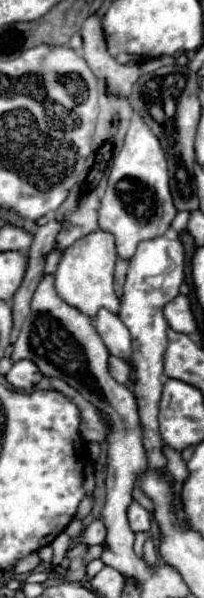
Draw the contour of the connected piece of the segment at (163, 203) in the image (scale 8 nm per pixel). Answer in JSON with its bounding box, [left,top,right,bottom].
[99,113,177,261]

